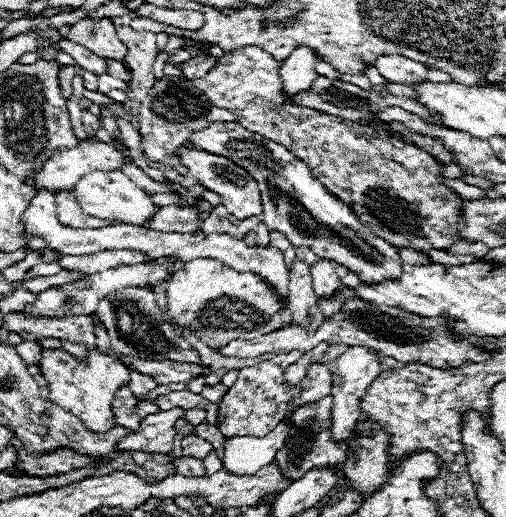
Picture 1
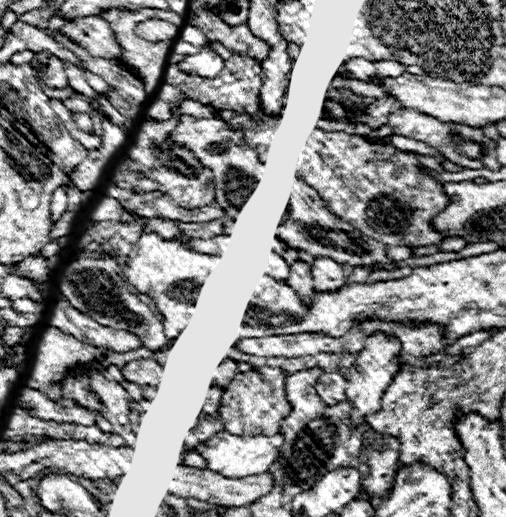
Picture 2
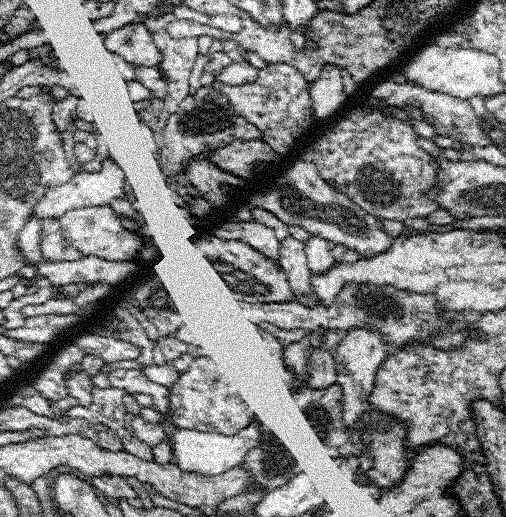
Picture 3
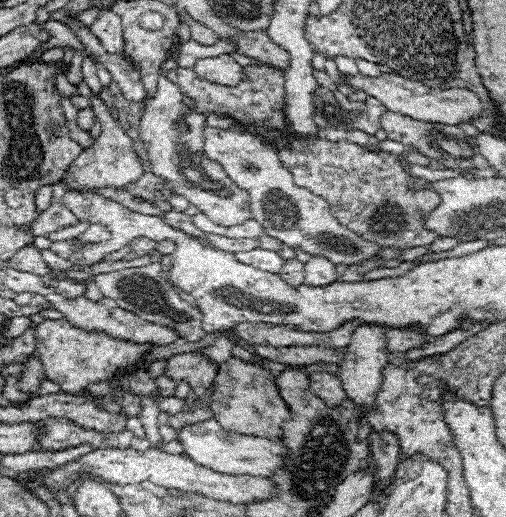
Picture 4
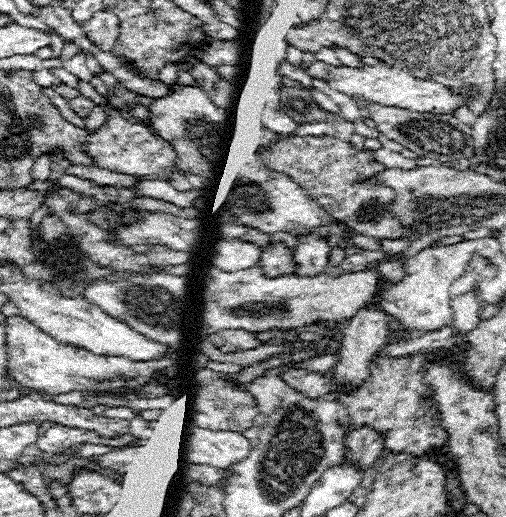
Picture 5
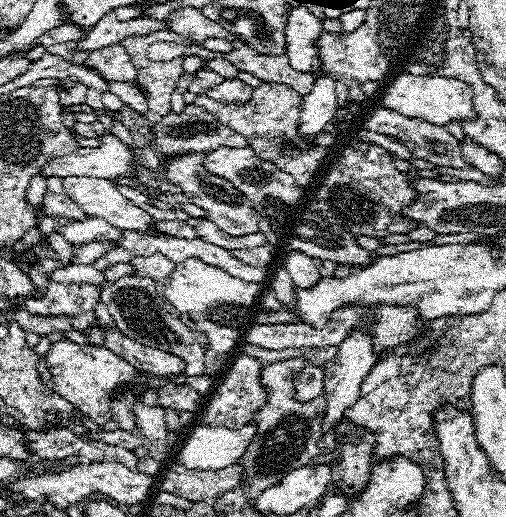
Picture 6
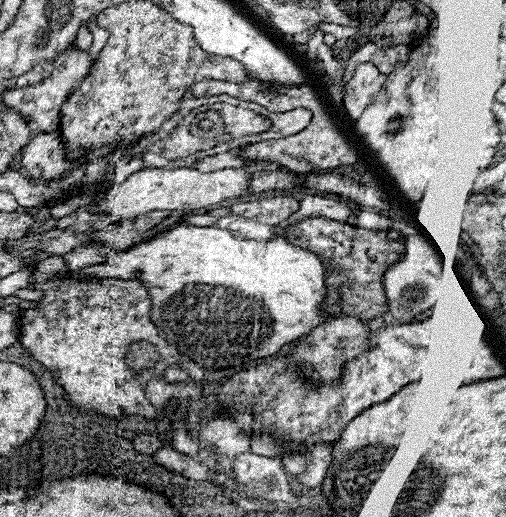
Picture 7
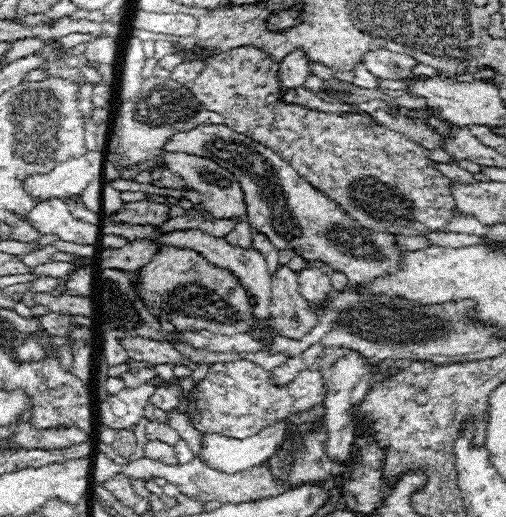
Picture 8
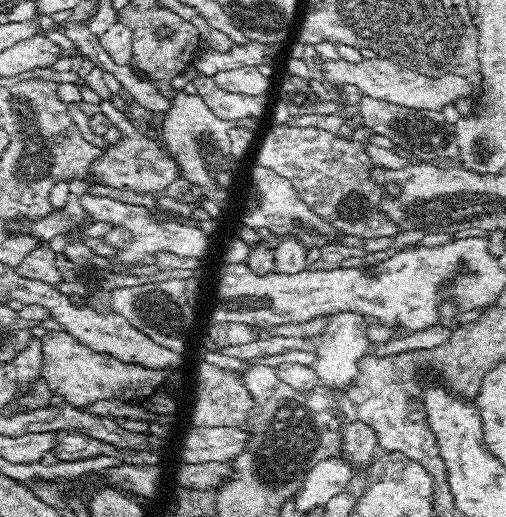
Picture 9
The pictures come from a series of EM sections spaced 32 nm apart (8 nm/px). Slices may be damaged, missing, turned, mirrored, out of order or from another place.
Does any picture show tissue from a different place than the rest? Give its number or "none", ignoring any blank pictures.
7

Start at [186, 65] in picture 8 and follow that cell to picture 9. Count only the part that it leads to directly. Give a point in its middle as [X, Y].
[249, 82]

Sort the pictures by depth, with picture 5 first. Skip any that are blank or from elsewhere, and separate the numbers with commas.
5, 9, 4, 2, 6, 3, 1, 8

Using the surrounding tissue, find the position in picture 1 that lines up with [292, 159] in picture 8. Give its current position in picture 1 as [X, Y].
[305, 158]

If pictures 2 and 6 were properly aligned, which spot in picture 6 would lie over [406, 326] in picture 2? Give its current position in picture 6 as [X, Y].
[379, 315]

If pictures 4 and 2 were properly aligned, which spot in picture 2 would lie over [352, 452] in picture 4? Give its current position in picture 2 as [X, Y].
[341, 446]

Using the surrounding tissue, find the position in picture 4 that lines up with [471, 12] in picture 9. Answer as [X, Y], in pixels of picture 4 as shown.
[464, 28]

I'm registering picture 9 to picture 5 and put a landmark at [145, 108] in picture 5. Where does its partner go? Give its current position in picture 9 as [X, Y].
[156, 123]

